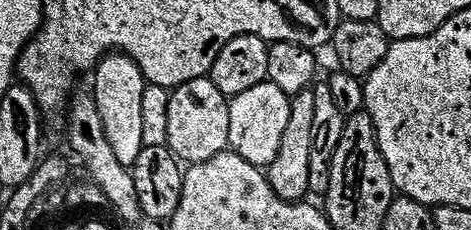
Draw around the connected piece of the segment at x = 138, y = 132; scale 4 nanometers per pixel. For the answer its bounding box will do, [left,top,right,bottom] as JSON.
[94,52,148,168]

